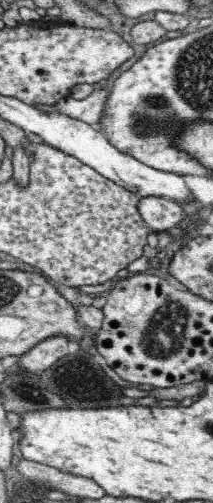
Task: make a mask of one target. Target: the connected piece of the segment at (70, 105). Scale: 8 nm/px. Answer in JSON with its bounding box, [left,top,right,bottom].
[55,88,108,127]

